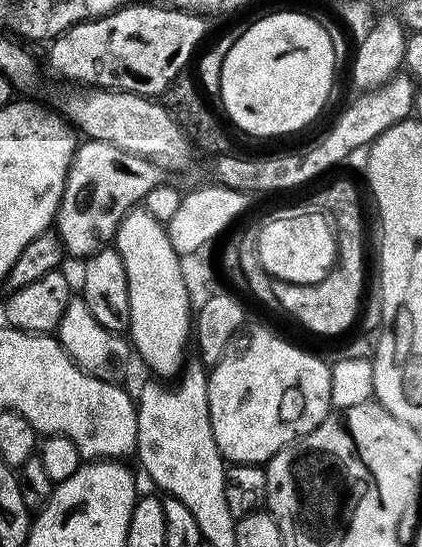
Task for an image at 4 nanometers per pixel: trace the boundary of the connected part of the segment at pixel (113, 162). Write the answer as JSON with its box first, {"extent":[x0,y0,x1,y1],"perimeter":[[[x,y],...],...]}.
{"extent":[53,139,164,257],"perimeter":[[[87,139],[75,148],[71,168],[59,209],[53,220],[54,234],[59,236],[64,252],[68,256],[86,257],[110,244],[127,212],[143,199],[158,183],[164,182],[164,168],[140,155],[129,153],[112,143],[100,139]]]}

